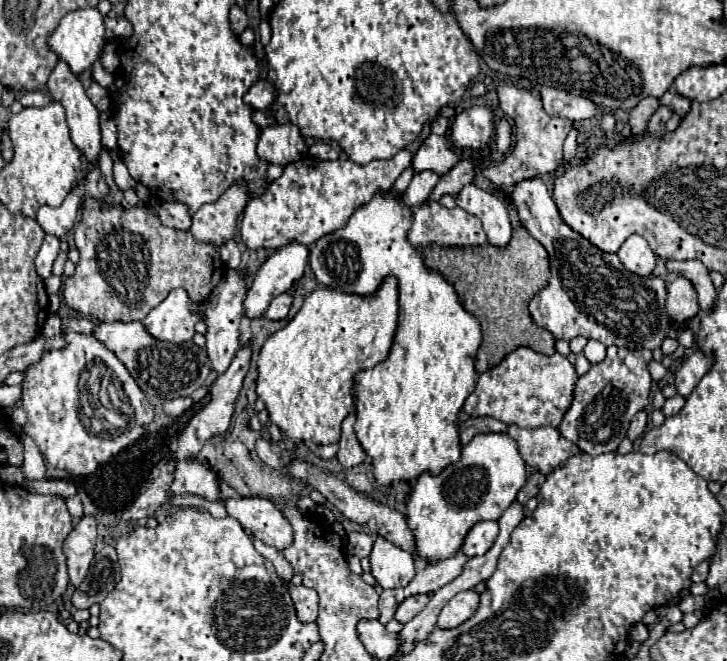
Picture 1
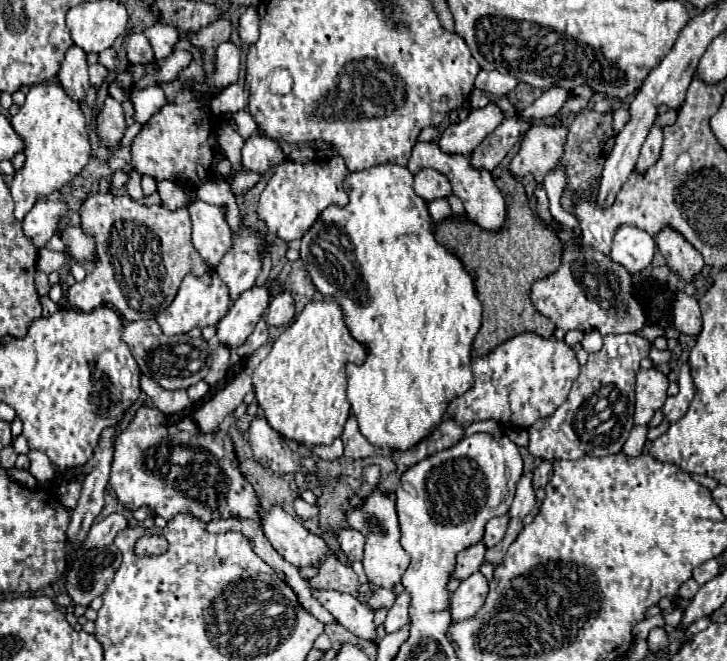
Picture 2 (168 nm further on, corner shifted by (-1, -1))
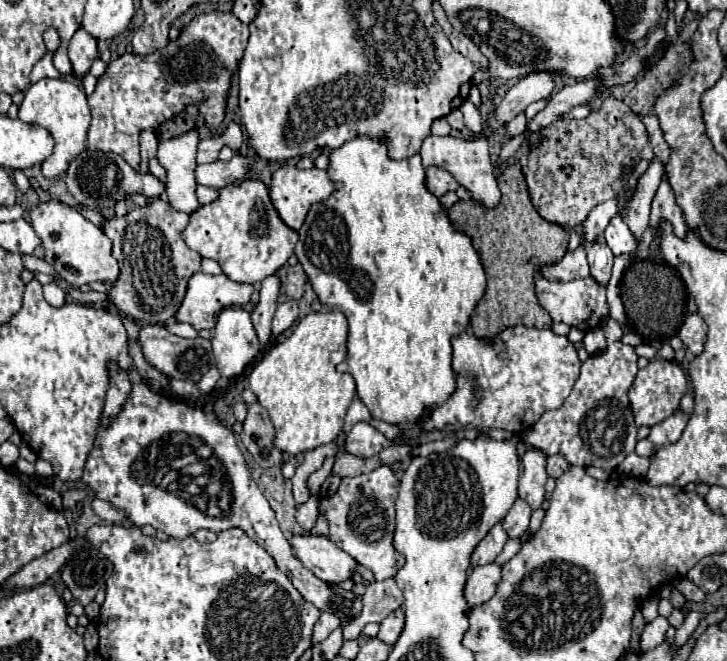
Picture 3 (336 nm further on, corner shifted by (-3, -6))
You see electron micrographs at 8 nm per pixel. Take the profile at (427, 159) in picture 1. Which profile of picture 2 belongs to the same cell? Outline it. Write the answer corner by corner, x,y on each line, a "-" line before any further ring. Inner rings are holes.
488,103
482,109
474,109
464,121
450,125
438,145
446,153
470,153
486,135
490,135
504,121
504,111
496,103

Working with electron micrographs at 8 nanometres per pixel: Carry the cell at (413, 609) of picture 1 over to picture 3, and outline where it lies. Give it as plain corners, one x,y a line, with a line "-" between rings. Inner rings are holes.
398,608
394,610
390,616
386,616
382,622
380,622
380,632
378,632
378,640
386,642
386,644
396,644
398,636
402,634
404,630
404,610

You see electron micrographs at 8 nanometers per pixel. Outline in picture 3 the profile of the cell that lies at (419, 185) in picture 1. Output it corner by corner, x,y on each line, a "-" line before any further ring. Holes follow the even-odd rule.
430,166
430,168
426,168
426,188
436,198
442,198
446,192
456,190
458,188
458,182
446,170
436,168
436,166

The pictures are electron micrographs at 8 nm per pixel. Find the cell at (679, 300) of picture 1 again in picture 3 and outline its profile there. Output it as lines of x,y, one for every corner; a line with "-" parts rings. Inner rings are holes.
688,314
682,328
678,330
678,336
682,338
684,346
692,352
692,354
700,354
706,342
706,322
702,320
700,314

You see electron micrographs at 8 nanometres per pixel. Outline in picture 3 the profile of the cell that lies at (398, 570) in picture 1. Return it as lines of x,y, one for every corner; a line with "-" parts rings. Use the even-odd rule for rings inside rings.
380,466
356,478
342,478
338,492
332,498
320,500
320,510
326,512
330,524
330,540
350,554
358,564
366,566
376,582
394,578
406,560
392,546
394,538
394,500
398,494
398,478
392,468

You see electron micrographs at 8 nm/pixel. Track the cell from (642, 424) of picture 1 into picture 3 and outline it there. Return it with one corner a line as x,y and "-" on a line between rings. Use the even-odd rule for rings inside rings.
650,360
650,364
644,370
638,370
638,376
628,392
636,426
654,426
662,422
662,418
668,418
678,408
684,392
686,392
686,374
680,370
680,366
668,360

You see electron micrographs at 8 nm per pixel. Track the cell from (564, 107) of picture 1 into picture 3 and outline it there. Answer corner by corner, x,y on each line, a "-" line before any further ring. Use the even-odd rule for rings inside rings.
524,113
519,114
505,126
507,135
512,138
523,134
526,130
527,118

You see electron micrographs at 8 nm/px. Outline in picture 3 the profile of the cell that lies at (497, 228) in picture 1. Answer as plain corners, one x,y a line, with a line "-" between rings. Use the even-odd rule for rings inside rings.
428,136
422,142
420,156
422,156
424,168
438,166
438,168
448,170
456,178
456,182
472,194
474,202
482,204
484,208
496,208
500,204
502,194
500,194
498,184
496,184
496,172
494,172
492,160
490,160
488,142
484,138
480,138
478,142
466,142
466,140
456,138
456,136
442,136
442,138
440,136

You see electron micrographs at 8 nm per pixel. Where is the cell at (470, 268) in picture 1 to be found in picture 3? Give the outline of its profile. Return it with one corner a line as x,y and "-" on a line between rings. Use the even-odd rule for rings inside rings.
520,164
508,166
498,176
498,188
502,192
502,202
494,210
486,210
474,200
458,200
448,210
452,226
472,238
472,246
480,254
488,278
486,294
470,318
472,334
482,340
492,340
510,326
552,328
550,314
534,296
534,278
544,266
560,262
568,250
568,232
562,226
540,218
532,206

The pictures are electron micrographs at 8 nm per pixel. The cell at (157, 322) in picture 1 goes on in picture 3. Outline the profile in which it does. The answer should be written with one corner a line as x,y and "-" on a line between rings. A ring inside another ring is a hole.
196,272
192,274
190,282
188,282
188,290
186,296
182,300
180,310
176,312
176,322
188,322
192,324
196,330
212,330
216,324
216,316
220,310
228,308
228,306
246,306
250,302
250,294
254,292
254,286
246,286
246,284
238,284
238,282
230,282
230,278
226,278
224,274
212,276
212,274
204,274
204,272

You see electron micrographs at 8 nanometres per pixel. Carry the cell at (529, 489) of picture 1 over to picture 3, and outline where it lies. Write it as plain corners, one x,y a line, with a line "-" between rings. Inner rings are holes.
556,454
556,456
548,456
548,464
546,464
546,472
550,478
560,478
562,472
566,470
568,462
562,458
562,454

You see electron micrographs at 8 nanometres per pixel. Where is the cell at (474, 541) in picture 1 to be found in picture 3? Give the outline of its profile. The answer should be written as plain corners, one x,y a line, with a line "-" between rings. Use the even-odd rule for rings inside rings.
518,498
504,518
504,530
508,534
508,540
516,540
520,538
520,534
524,534
530,522
530,514
532,514
530,506

